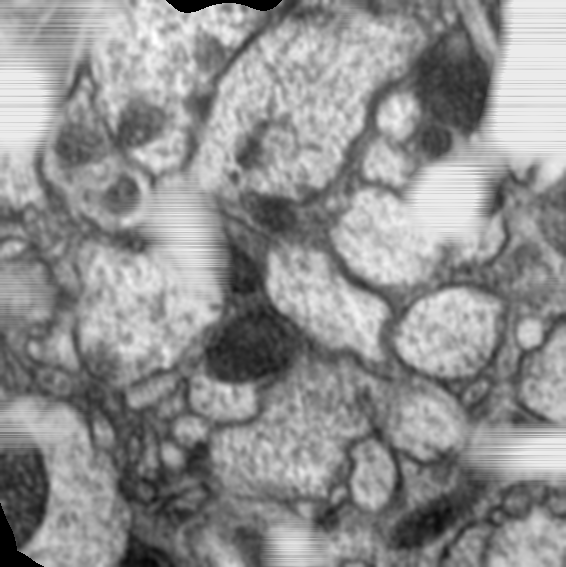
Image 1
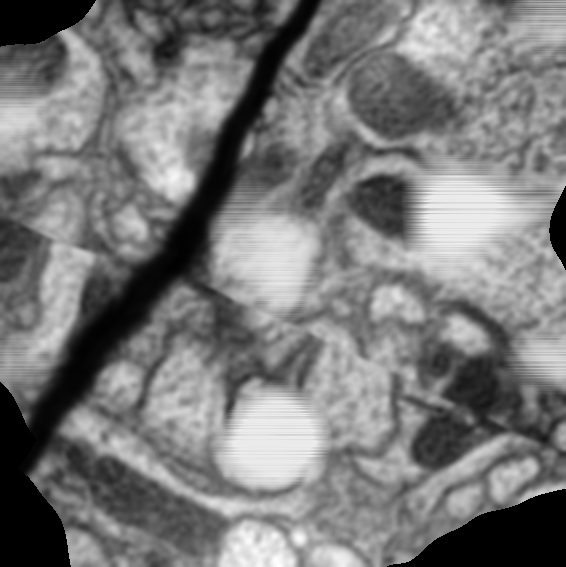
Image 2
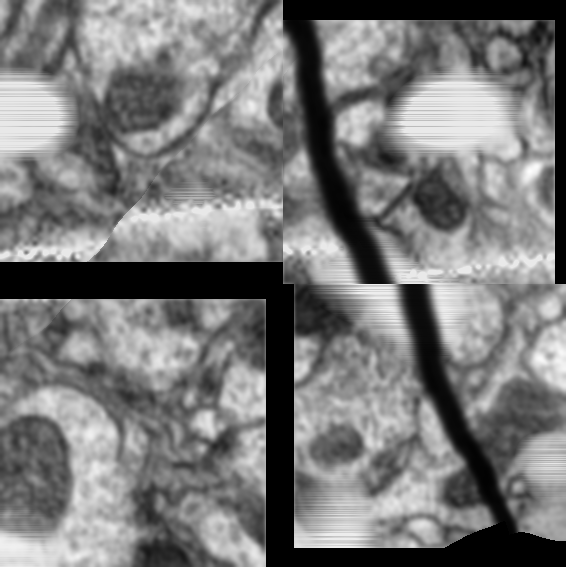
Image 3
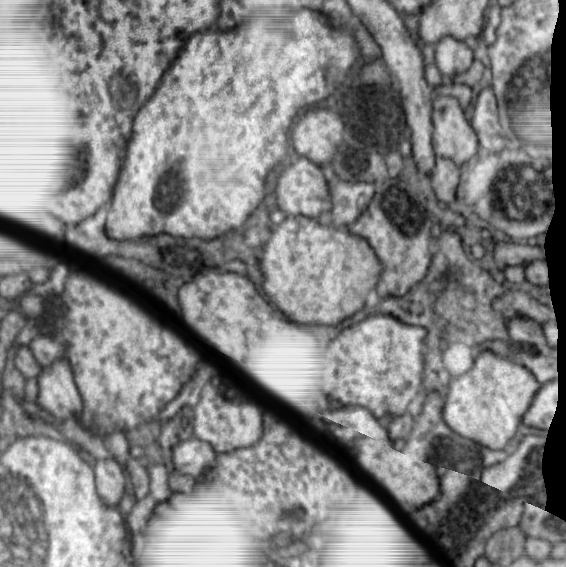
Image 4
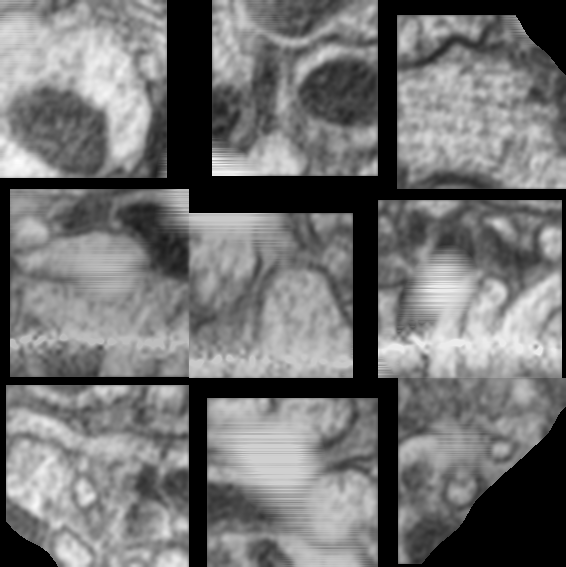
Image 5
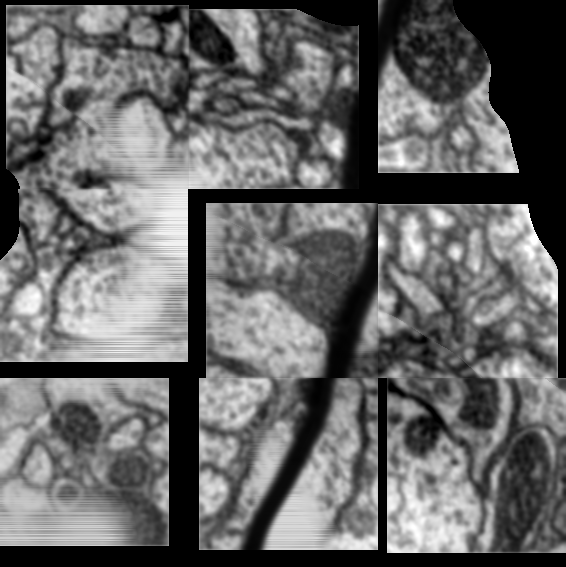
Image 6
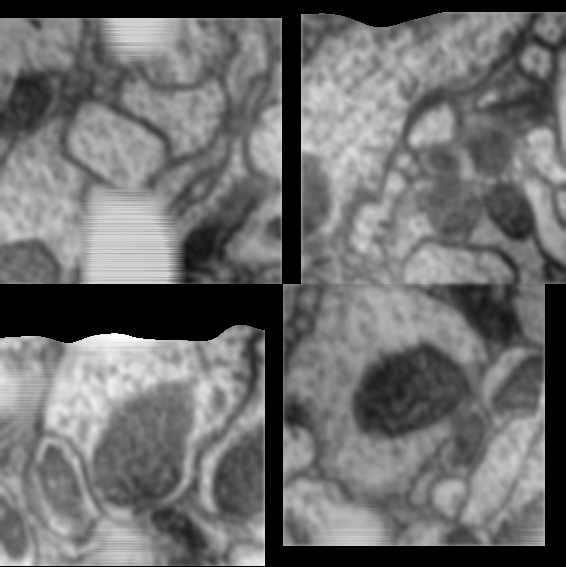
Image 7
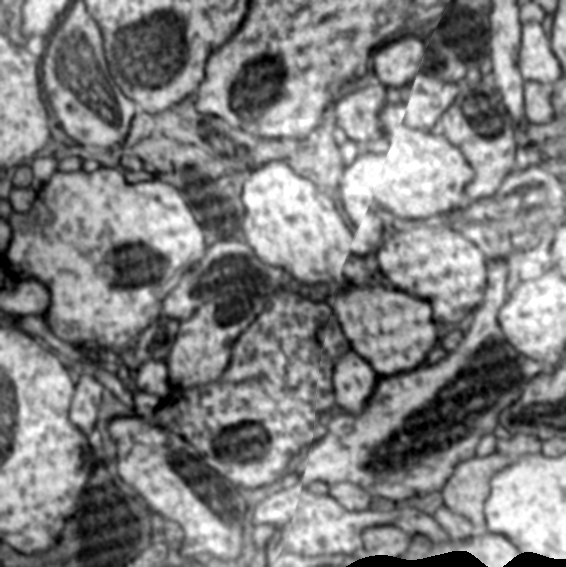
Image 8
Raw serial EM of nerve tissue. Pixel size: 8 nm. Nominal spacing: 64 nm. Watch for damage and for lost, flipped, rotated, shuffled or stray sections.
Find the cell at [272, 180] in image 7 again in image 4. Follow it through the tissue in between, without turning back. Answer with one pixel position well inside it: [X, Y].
[486, 404]

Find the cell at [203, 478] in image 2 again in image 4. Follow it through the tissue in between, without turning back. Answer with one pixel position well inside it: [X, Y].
[399, 429]

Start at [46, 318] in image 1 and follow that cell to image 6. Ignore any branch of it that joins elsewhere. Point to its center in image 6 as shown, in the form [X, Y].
[453, 250]

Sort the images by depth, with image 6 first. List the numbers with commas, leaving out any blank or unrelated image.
6, 1, 4, 3, 8, 2, 5, 7

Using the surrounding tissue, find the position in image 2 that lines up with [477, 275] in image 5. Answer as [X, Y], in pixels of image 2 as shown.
[516, 441]

